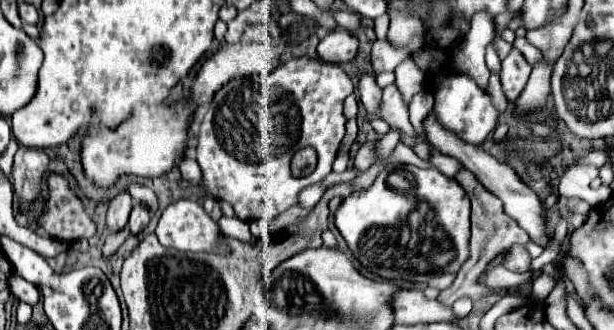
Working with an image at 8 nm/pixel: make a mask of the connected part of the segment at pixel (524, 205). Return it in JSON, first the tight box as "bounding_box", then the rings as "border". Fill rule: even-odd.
{"bounding_box":[425,112,549,248],"border":[[[433,112],[425,120],[425,130],[427,130],[425,136],[427,136],[429,144],[433,144],[435,148],[439,148],[443,154],[457,158],[467,170],[471,170],[477,176],[477,180],[503,202],[505,212],[519,222],[519,226],[531,236],[533,242],[541,244],[543,248],[549,244],[549,236],[547,236],[547,230],[545,230],[545,224],[543,224],[543,206],[541,206],[541,200],[537,198],[537,194],[527,184],[523,184],[519,180],[519,176],[515,174],[515,170],[509,164],[499,162],[495,156],[487,154],[485,150],[475,150],[475,146],[465,144],[465,142],[459,142],[459,138],[455,138],[453,134],[447,134],[447,130],[443,130],[439,126],[439,122],[435,122]]]}

